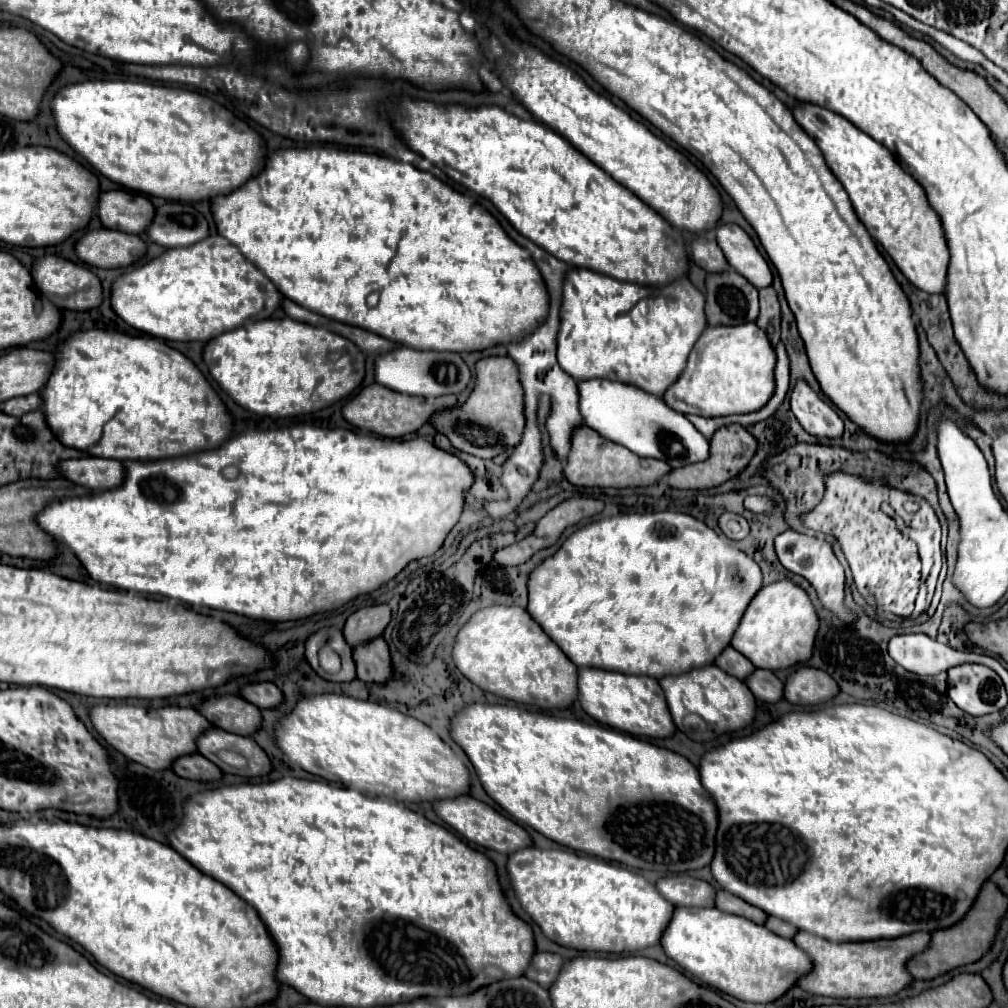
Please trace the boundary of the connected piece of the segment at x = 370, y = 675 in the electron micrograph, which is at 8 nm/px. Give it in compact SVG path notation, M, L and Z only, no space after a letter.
M383 637L373 639L371 643L367 643L367 647L365 645L357 647L353 651L353 659L357 665L357 679L361 679L365 683L383 685L393 675L389 649L387 649L387 643L383 641Z

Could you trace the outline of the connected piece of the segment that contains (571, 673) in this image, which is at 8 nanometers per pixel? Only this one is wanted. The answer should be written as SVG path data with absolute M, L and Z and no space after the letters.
M493 605L493 607L477 611L457 635L457 641L453 647L453 659L457 669L479 689L489 691L503 699L521 703L521 705L531 705L539 709L567 709L575 703L579 695L577 665L573 665L565 657L565 653L547 637L547 633L521 607Z

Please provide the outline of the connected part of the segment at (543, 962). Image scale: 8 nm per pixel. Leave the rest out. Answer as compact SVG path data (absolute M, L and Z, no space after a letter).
M535 953L529 969L525 971L525 977L539 983L541 987L551 987L553 981L557 979L565 959L555 953Z

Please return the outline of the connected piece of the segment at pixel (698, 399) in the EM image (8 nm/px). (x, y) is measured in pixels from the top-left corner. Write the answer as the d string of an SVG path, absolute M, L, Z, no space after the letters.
M743 323L733 327L707 327L695 343L687 369L665 393L665 403L687 415L723 417L751 413L775 391L775 349L771 347L763 329L755 323Z

